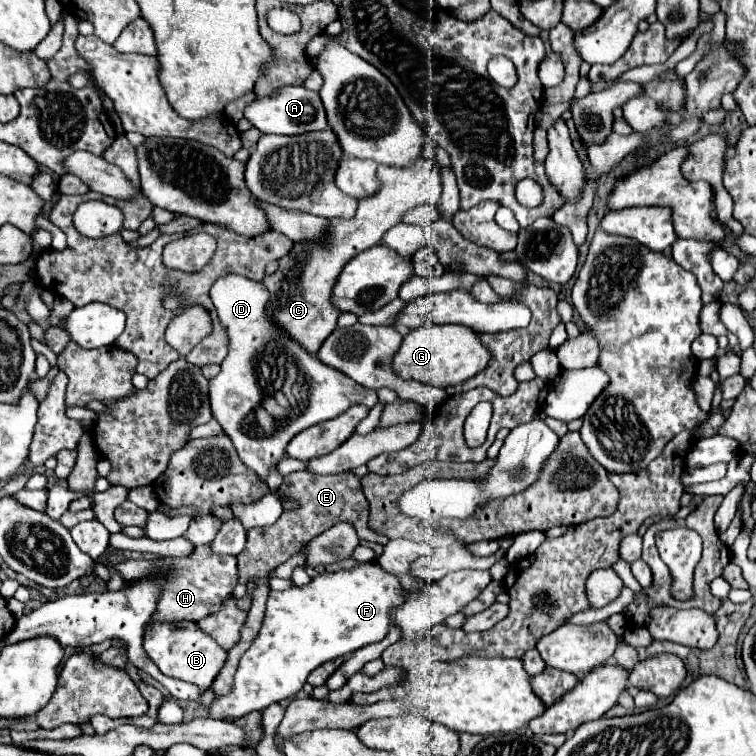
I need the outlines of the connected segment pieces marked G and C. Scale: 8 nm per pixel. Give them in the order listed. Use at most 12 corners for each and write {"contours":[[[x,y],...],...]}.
{"contours":[[[456,324],[410,330],[392,360],[400,378],[462,384],[492,358]],[[378,166],[382,190],[328,248],[294,244],[262,284],[266,316],[316,354],[336,328],[330,284],[402,214],[442,196],[440,166]]]}

